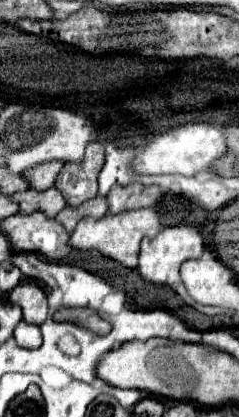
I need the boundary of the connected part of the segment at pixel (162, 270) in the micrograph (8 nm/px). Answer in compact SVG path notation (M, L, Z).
M188 225L166 227L154 239L142 239L138 271L146 281L154 285L174 285L180 283L180 273L178 273L180 265L188 259L198 259L202 253L204 253L204 241L194 227Z

